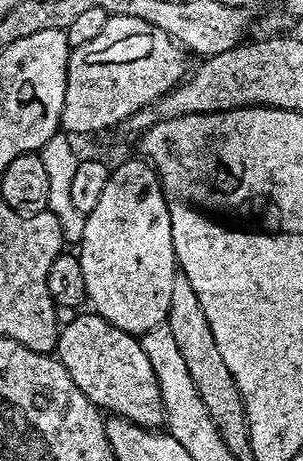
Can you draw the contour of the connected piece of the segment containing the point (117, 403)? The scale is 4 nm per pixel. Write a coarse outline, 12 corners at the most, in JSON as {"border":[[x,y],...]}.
{"border":[[94,314],[57,336],[69,378],[104,413],[158,429],[138,339]]}

